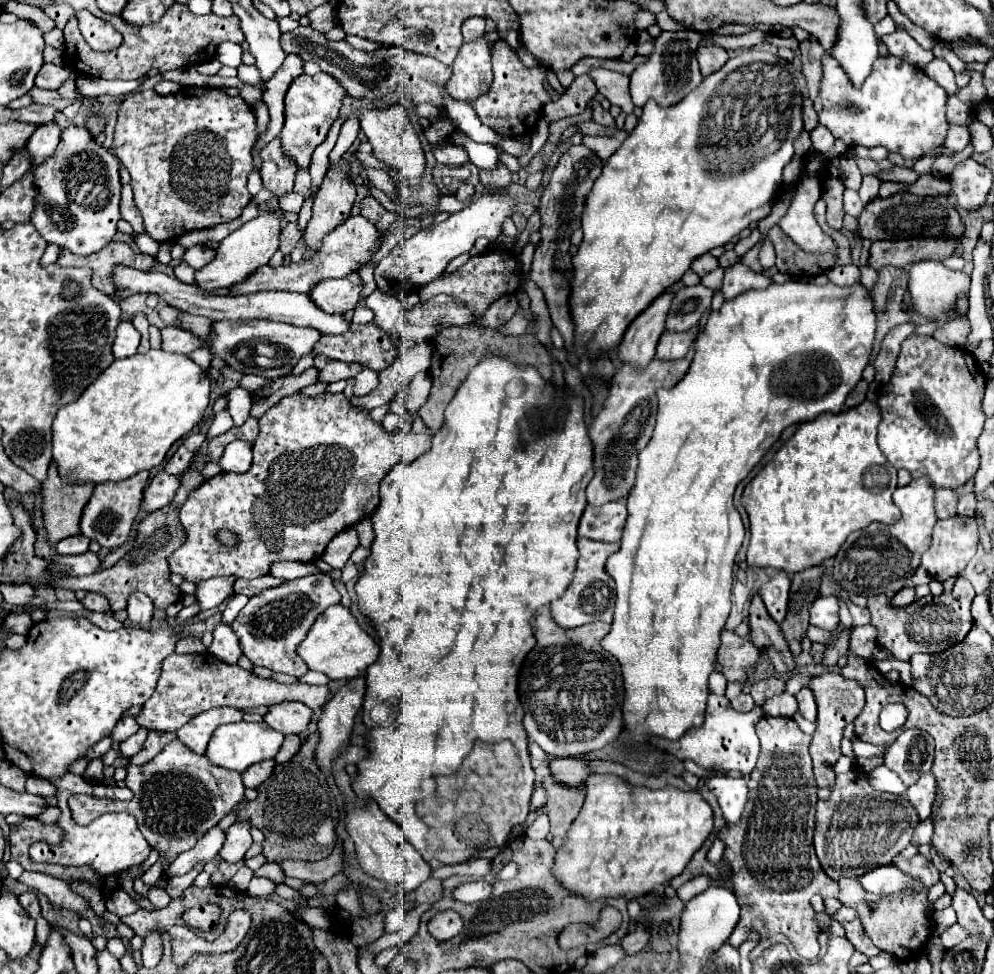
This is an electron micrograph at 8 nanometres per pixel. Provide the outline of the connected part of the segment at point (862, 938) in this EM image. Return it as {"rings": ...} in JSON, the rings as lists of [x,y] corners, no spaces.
{"rings":[[[853,920],[853,922],[843,922],[843,928],[847,932],[847,938],[851,940],[851,944],[855,946],[855,950],[859,950],[863,956],[867,958],[873,958],[873,956],[879,956],[881,950],[869,940],[869,936],[865,934],[863,926],[859,920]]]}

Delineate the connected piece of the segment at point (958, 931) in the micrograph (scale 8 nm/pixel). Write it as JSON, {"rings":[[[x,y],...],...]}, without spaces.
{"rings":[[[953,924],[953,926],[949,926],[943,934],[941,934],[941,946],[943,946],[943,950],[949,950],[949,948],[953,948],[953,946],[957,946],[961,940],[965,940],[969,934],[959,926],[959,924]]]}

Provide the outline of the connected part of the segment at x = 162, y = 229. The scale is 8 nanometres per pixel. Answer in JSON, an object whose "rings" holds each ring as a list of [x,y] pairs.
{"rings":[[[183,86],[177,94],[159,96],[153,90],[133,92],[119,106],[113,152],[131,174],[135,204],[143,216],[145,230],[157,242],[179,240],[185,232],[203,230],[241,216],[249,204],[247,176],[251,172],[251,148],[257,140],[257,122],[253,110],[241,96],[227,96],[217,88]]]}

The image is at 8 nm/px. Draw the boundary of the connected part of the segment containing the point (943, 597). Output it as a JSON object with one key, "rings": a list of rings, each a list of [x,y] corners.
{"rings":[[[957,576],[951,592],[943,592],[939,596],[925,596],[911,602],[905,608],[891,606],[885,594],[869,596],[867,608],[871,612],[871,624],[877,628],[877,644],[887,648],[895,658],[909,660],[915,652],[943,652],[953,644],[959,644],[973,626],[971,618],[971,602],[975,598],[975,590],[971,582],[963,576]]]}

